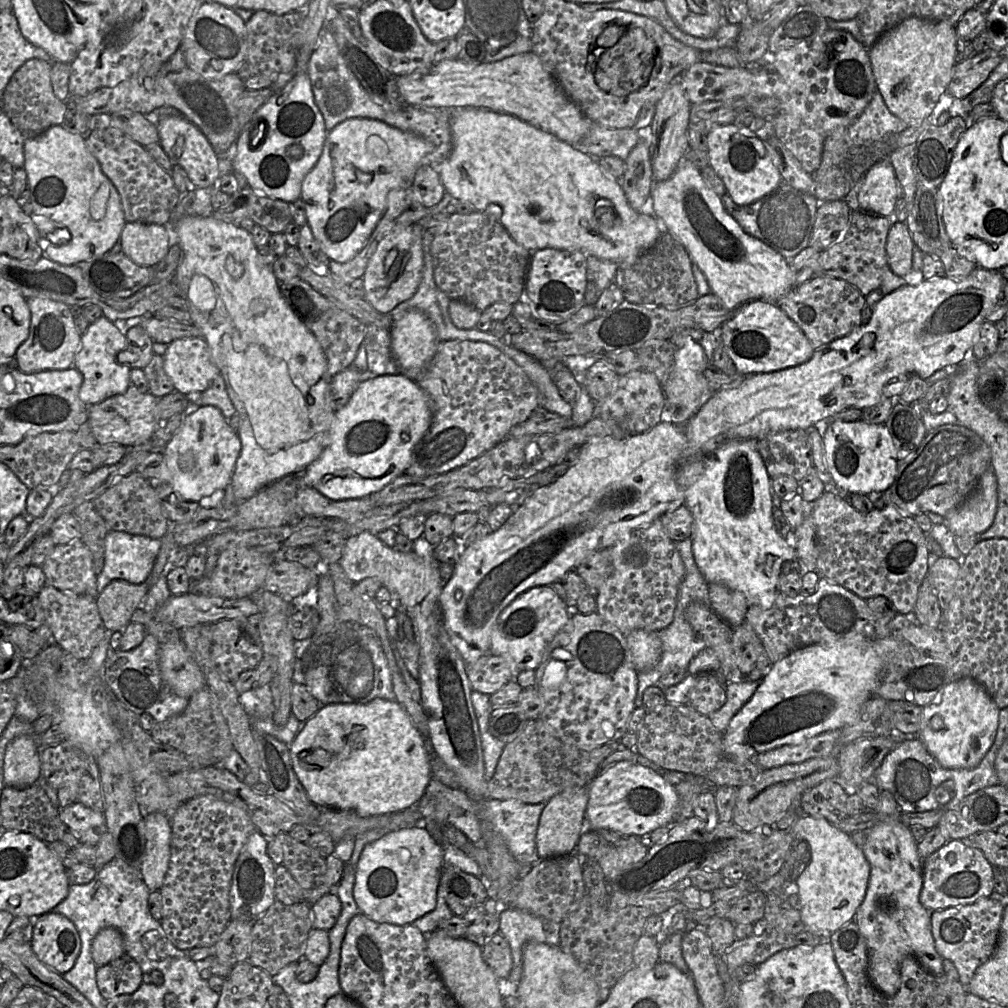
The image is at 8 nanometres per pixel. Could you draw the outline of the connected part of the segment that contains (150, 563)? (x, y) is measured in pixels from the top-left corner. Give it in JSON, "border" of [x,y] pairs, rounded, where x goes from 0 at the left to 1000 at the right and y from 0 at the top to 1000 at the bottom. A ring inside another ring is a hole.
{"border":[[[108,526],[104,536],[104,559],[96,571],[97,590],[112,575],[143,579],[150,570],[160,536]]]}

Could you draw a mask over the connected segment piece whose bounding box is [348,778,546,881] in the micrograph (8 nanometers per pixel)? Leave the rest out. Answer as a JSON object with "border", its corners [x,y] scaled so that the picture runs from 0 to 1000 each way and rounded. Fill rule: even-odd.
{"border":[[[429,772],[423,784],[413,799],[395,806],[383,809],[383,819],[375,820],[352,830],[350,847],[345,857],[350,860],[356,855],[361,840],[387,824],[405,820],[420,820],[438,839],[440,858],[450,858],[480,874],[475,858],[458,843],[446,836],[440,836],[440,828],[437,826],[438,816],[446,816],[460,826],[468,835],[477,834],[477,815],[485,814],[490,822],[499,830],[509,850],[519,860],[526,860],[535,853],[532,842],[532,825],[536,809],[542,797],[523,798],[512,793],[483,793],[469,795],[457,783],[448,783],[433,772]]]}

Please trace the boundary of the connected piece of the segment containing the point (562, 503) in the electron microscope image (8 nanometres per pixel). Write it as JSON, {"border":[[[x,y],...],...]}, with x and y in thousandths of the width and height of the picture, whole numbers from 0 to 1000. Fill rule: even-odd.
{"border":[[[969,265],[961,274],[954,278],[945,278],[937,274],[918,278],[909,284],[897,283],[887,290],[878,293],[871,299],[866,306],[866,312],[861,320],[856,321],[840,333],[810,346],[807,353],[801,359],[770,369],[738,372],[738,378],[734,383],[730,385],[716,385],[710,388],[691,410],[679,421],[668,421],[666,419],[656,418],[644,428],[626,432],[620,436],[609,436],[606,434],[585,436],[578,440],[576,450],[568,462],[548,479],[534,485],[527,493],[516,500],[494,526],[486,528],[483,532],[461,543],[459,546],[456,545],[456,554],[450,562],[450,568],[440,579],[437,591],[439,618],[447,638],[454,645],[462,659],[470,657],[481,650],[488,650],[487,630],[489,622],[499,604],[513,591],[528,582],[548,579],[550,576],[558,573],[563,567],[570,565],[586,549],[611,540],[631,525],[646,519],[651,514],[656,513],[662,508],[667,508],[680,500],[680,488],[671,477],[671,469],[677,459],[688,454],[700,453],[717,440],[726,437],[749,436],[750,438],[772,428],[788,426],[801,427],[811,419],[841,405],[857,406],[869,402],[877,395],[891,397],[892,392],[897,388],[905,374],[920,376],[930,367],[950,363],[955,357],[960,355],[970,328],[973,322],[978,318],[979,313],[987,303],[995,297],[997,281],[998,278],[993,273],[992,268]]]}

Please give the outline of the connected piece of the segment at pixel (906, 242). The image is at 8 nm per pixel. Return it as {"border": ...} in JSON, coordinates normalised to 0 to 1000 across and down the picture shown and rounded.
{"border":[[[896,220],[887,221],[881,231],[879,252],[881,263],[888,273],[898,275],[906,268],[907,246],[908,241],[901,224]]]}

